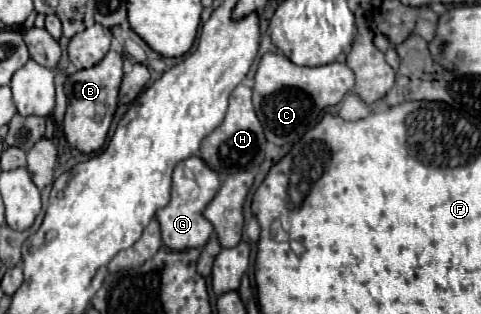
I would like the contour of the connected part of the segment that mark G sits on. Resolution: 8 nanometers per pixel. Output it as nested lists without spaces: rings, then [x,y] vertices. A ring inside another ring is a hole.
[[[187,157],[185,161],[177,163],[177,167],[173,171],[171,201],[167,207],[159,209],[155,215],[161,225],[163,243],[169,249],[181,251],[181,249],[189,249],[189,247],[203,247],[209,241],[209,237],[213,233],[213,225],[205,219],[203,211],[213,201],[219,187],[221,187],[219,173],[213,167],[209,167],[201,157]]]

